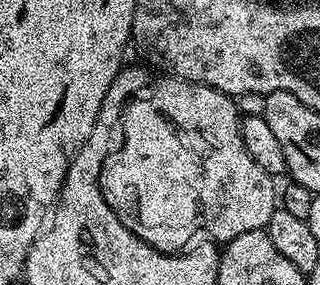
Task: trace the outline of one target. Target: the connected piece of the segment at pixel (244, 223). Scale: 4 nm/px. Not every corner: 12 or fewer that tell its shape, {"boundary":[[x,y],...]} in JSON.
{"boundary":[[167,77],[159,107],[207,167],[215,241],[262,231],[276,180],[245,149],[236,100]]}

